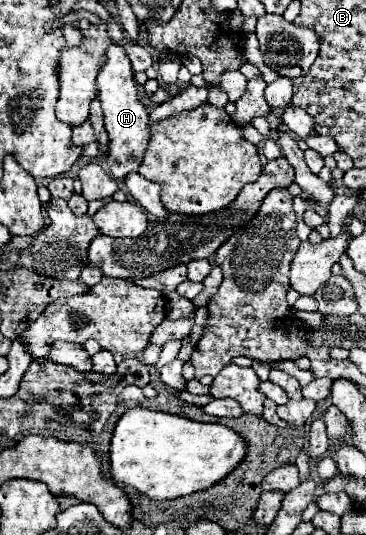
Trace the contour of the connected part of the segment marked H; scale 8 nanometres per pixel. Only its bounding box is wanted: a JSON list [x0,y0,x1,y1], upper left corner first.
[97,43,149,181]

